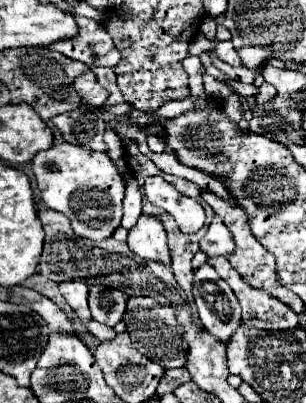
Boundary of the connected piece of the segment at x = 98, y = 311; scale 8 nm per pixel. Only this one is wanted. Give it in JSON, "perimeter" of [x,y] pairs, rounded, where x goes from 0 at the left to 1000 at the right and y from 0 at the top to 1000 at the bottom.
{"perimeter":[[[301,707],[294,712],[294,772],[301,787],[327,801],[346,801],[353,811],[373,811],[399,797],[399,782],[412,772],[412,727],[392,717],[340,712],[340,707]]]}

